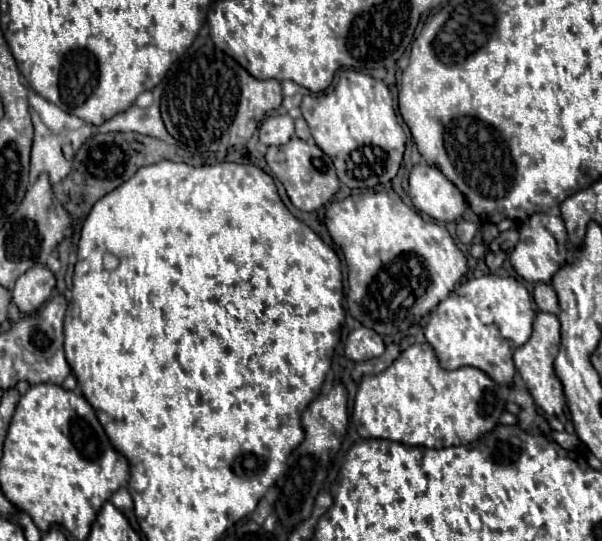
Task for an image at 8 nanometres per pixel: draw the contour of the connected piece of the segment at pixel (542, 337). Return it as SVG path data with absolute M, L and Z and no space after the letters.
M537 312L531 338L523 346L519 346L515 350L513 360L515 360L515 368L517 368L517 372L521 376L521 380L525 382L527 390L531 392L535 404L541 410L545 410L545 414L549 414L549 416L561 416L563 414L563 408L565 408L563 384L557 378L555 368L553 368L553 362L555 362L557 352L559 352L559 320L557 320L555 314Z

